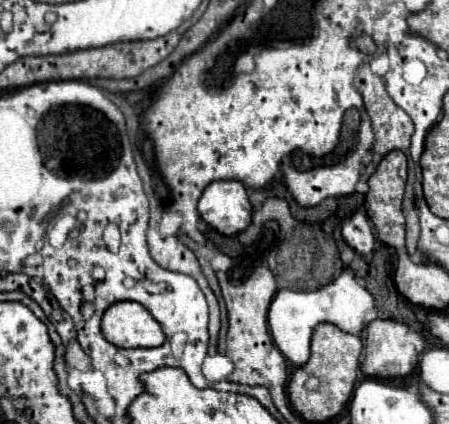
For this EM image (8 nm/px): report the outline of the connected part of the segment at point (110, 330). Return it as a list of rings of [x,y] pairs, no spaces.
[[[114,303],[102,317],[102,333],[116,347],[160,347],[166,335],[140,303]]]

